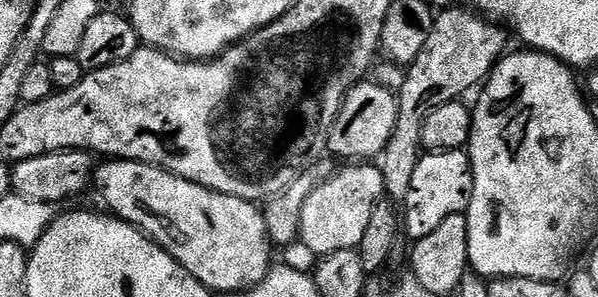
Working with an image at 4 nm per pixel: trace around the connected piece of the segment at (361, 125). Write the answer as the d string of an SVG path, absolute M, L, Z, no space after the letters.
M372 80L357 83L345 96L341 104L341 112L337 112L337 120L333 120L333 128L327 137L327 154L336 154L343 160L375 160L389 144L389 136L393 136L393 128L397 128L397 112L399 99L396 91L386 90Z

